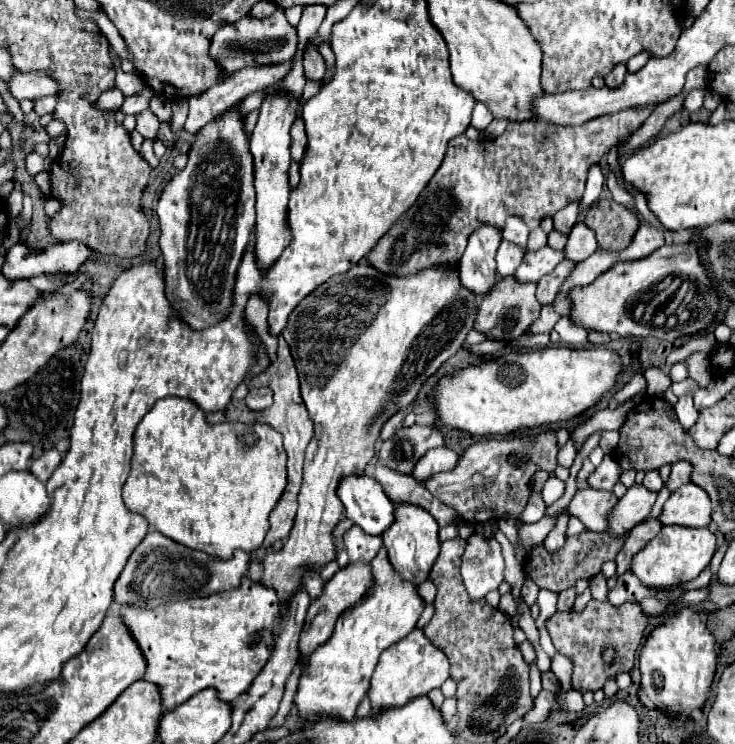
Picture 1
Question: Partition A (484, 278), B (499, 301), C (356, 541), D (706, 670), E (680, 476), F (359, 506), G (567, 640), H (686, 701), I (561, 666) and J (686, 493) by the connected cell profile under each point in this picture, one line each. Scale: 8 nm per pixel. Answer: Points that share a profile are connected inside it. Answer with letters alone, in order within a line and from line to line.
A
B
C
D H
E
F
G
I
J

